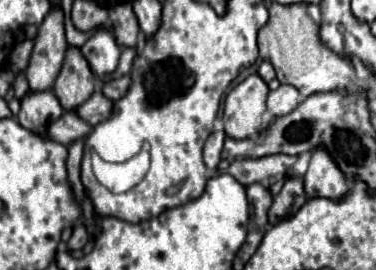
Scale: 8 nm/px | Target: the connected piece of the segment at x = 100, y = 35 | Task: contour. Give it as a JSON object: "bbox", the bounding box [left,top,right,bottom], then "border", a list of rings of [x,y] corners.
{"bbox":[81,30,121,78],"border":[[[97,30],[81,48],[81,54],[89,62],[95,76],[103,78],[117,70],[121,48],[115,44],[115,36],[105,30]]]}

